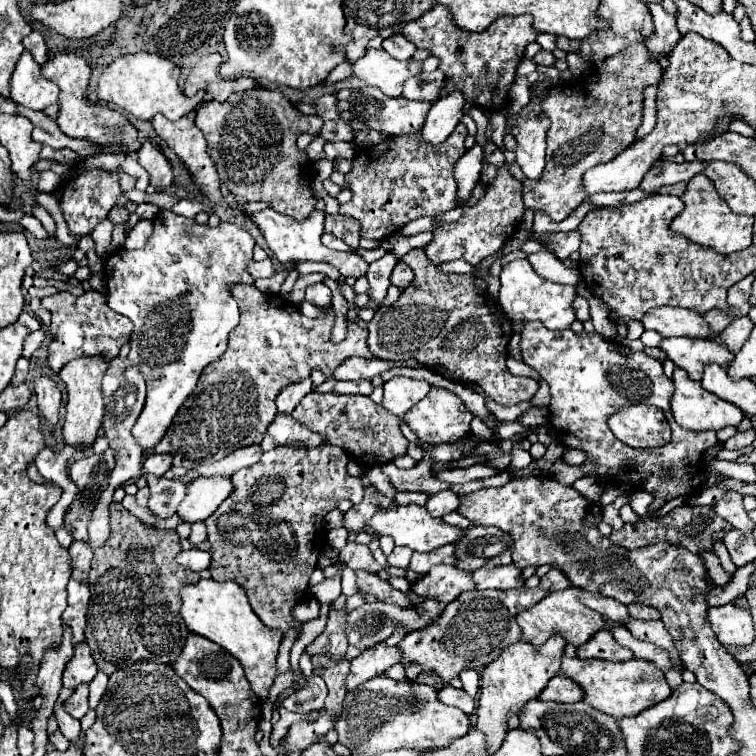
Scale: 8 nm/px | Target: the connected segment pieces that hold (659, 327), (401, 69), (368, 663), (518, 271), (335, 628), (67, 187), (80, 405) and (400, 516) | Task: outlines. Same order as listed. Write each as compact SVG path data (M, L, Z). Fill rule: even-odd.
M655 308L641 320L645 330L657 330L663 338L687 336L687 338L711 338L711 328L701 314L687 308Z
M369 48L367 54L353 64L353 72L367 84L377 86L383 94L399 98L403 92L403 84L409 78L421 74L421 62L413 58L399 62L391 58L385 50Z
M379 642L371 648L367 648L361 656L357 656L351 662L351 672L347 676L347 690L357 688L361 682L383 674L393 664L401 662L399 646L387 646L385 642Z
M513 260L503 266L501 270L501 290L499 290L499 304L503 312L513 320L541 320L551 330L565 330L575 320L573 300L575 300L575 286L553 284L539 278L533 266L527 260Z
M339 596L329 610L329 618L327 618L327 626L323 630L323 634L319 638L315 638L309 646L307 646L307 654L329 654L331 660L339 662L345 652L347 652L347 636L343 632L343 620L347 618L347 612L343 612L343 606L347 602L347 596Z
M77 166L77 178L71 182L65 182L59 186L61 196L61 210L65 216L65 222L69 226L69 232L75 236L89 234L101 220L107 218L109 210L117 204L117 198L121 196L119 176L115 172L103 172L103 170L85 170Z
M93 356L93 358L79 358L79 360L71 360L69 364L63 366L63 370L59 372L61 380L67 386L67 414L65 414L65 424L63 424L63 440L67 446L75 446L79 450L91 448L97 432L101 428L101 420L103 420L103 398L101 398L101 380L103 374L107 370L107 362L103 362L103 358Z
M393 504L389 510L385 512L377 512L369 522L367 522L369 528L373 528L379 536L387 534L387 536L393 536L395 544L397 546L409 546L411 550L415 552L431 552L439 546L445 546L445 544L455 544L459 542L463 536L465 536L465 530L463 528L457 528L457 526L449 526L445 524L441 518L433 518L425 506L417 506L417 504L407 504L407 506L397 506Z

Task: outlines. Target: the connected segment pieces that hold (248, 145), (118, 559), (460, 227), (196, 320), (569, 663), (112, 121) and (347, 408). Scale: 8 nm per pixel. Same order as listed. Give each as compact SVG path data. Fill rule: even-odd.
M253 88L253 90L245 90L245 92L235 92L235 94L231 94L225 102L215 102L215 100L213 100L213 102L201 104L201 106L197 108L195 124L197 124L197 128L203 132L203 136L207 138L207 154L209 154L209 156L213 158L213 162L217 164L217 172L219 172L219 176L221 176L221 182L229 188L231 194L235 194L235 196L239 196L239 198L243 198L243 200L247 200L247 202L267 202L267 204L271 204L271 208L273 208L275 212L287 214L287 216L291 216L291 218L295 218L295 220L305 220L305 218L307 218L307 212L313 212L313 210L315 210L315 198L313 198L313 194L311 194L313 164L311 164L311 160L307 158L307 154L297 148L297 138L299 138L303 132L313 134L313 136L319 134L321 124L323 124L323 120L319 120L319 116L305 116L305 114L301 114L301 112L299 112L281 92L277 92L277 90Z
M111 502L109 510L111 510L111 538L103 548L95 550L87 580L91 590L91 600L87 608L85 636L93 660L97 668L105 674L113 674L115 670L137 662L173 664L189 636L189 630L179 616L179 608L181 608L179 590L187 584L195 584L199 580L199 574L175 562L175 556L181 552L179 536L175 530L159 530L153 526L145 526L119 502Z
M501 168L497 172L497 176L491 180L491 184L487 184L485 196L477 204L467 206L463 210L463 216L457 222L437 228L433 232L433 240L423 250L429 258L429 262L433 262L435 266L439 266L443 262L457 260L457 258L463 258L463 260L467 260L469 264L475 266L483 258L501 250L501 246L509 238L513 238L519 224L523 222L523 216L525 216L525 206L523 206L523 200L521 200L521 182L515 180L507 172L507 168ZM439 242L445 242L447 250L439 250Z
M161 210L153 220L153 232L141 250L121 248L105 260L103 278L109 288L107 304L113 312L123 314L133 322L129 360L139 364L147 380L147 402L131 430L135 442L145 452L151 452L161 442L179 406L195 390L203 368L219 360L225 352L227 336L235 324L239 324L239 308L227 288L231 284L254 285L255 279L245 270L247 260L253 258L253 246L255 240L251 234L235 224L221 222L217 228L211 228L197 224L191 218L177 216L171 210Z
M563 656L561 674L575 680L583 690L583 702L595 706L597 710L621 720L629 716L637 716L639 712L663 702L671 696L671 688L663 676L663 672L647 662L647 660L627 660L627 662L607 662L607 660L581 660L581 658L567 658Z
M57 54L53 60L49 60L43 68L41 68L43 76L47 76L49 80L53 80L59 88L59 118L57 124L59 128L71 136L71 138L83 138L93 142L99 148L111 148L111 152L115 154L137 154L137 150L141 148L139 142L139 132L137 128L129 122L127 116L123 116L117 110L111 108L103 108L103 106L95 106L87 100L85 90L89 86L89 76L91 76L91 68L87 66L87 62L79 56L73 54Z
M311 392L293 410L293 418L299 420L301 424L307 424L313 432L327 434L329 444L335 444L345 452L349 452L349 456L353 456L363 468L373 468L377 464L383 466L407 452L409 442L399 430L401 418L387 412L383 406L375 404L369 396ZM365 428L369 428L371 432L365 432Z

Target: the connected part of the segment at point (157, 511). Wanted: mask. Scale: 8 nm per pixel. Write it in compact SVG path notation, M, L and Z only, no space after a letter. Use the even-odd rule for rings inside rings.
M147 476L151 498L149 498L149 512L157 518L169 518L177 512L179 502L187 494L187 484L181 480L165 480L157 476Z

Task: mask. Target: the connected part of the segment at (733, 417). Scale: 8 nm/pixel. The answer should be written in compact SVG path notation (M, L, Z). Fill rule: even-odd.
M675 368L673 382L675 382L675 394L671 398L671 412L679 426L701 432L701 430L721 430L725 426L737 426L741 422L743 412L737 406L733 406L731 402L723 402L715 394L707 392L701 386L701 382L691 380L683 368Z

